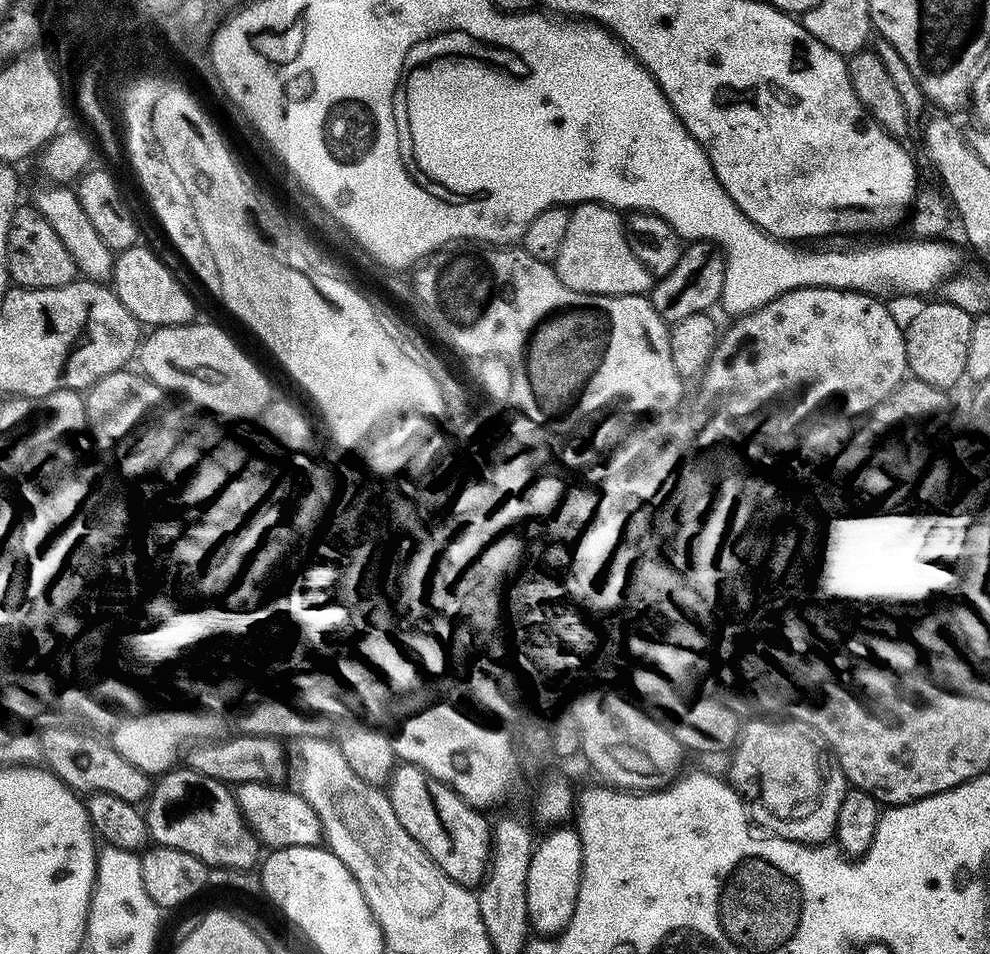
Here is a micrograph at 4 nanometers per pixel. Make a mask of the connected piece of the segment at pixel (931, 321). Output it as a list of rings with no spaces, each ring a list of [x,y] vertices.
[[[947,302],[928,304],[912,316],[904,328],[908,372],[913,377],[941,390],[952,387],[966,376],[966,350],[970,350],[973,317],[962,306]]]

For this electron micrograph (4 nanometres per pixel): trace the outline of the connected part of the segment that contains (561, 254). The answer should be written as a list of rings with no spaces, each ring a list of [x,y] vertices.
[[[578,204],[571,209],[571,213],[570,227],[566,230],[562,250],[558,250],[558,258],[554,262],[558,278],[562,278],[570,290],[591,296],[638,296],[647,293],[654,283],[654,277],[642,266],[642,262],[638,262],[628,241],[621,213],[615,208],[607,208],[605,204]]]

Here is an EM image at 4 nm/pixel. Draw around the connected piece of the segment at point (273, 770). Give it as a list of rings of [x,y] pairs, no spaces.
[[[239,734],[234,738],[234,740],[224,740],[221,744],[216,744],[217,742],[193,743],[186,752],[187,767],[194,769],[198,774],[206,774],[229,786],[265,782],[276,786],[281,783],[280,779],[283,776],[289,775],[290,760],[286,755],[286,748],[283,748],[285,745],[279,739]]]

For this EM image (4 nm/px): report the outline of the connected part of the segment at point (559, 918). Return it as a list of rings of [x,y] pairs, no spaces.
[[[560,826],[532,849],[532,861],[526,878],[528,923],[541,937],[559,936],[574,918],[580,879],[584,873],[584,851],[575,827]]]

